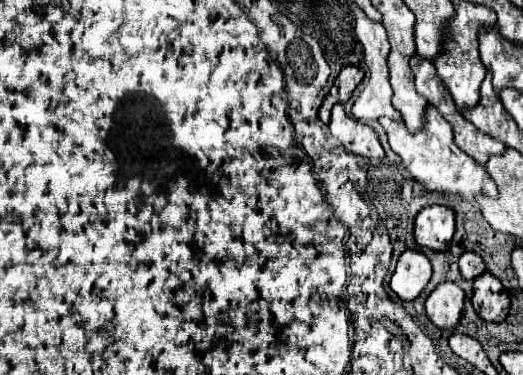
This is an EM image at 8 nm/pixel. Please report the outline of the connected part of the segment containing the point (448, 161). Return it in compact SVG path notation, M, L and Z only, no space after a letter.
M432 106L426 108L426 128L422 132L412 134L406 130L404 122L392 122L388 118L382 118L380 124L384 126L384 130L388 134L390 148L402 158L402 162L404 162L406 170L412 174L412 178L422 182L428 190L460 194L464 200L468 200L476 208L478 208L476 198L480 194L490 196L490 198L498 196L498 190L494 188L494 180L490 180L490 174L486 172L486 168L476 164L466 152L462 152L454 144L450 124Z

